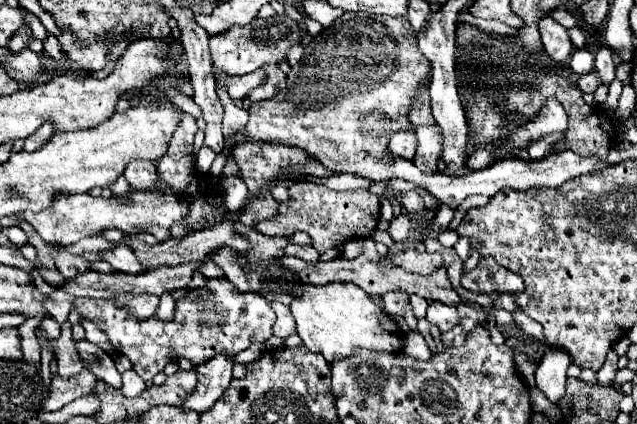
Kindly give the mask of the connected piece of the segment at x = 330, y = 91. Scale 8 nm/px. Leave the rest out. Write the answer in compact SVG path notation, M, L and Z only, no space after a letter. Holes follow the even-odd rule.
M342 16L312 38L310 46L304 46L302 60L292 66L286 88L274 100L256 102L248 108L250 120L244 128L244 136L252 142L302 148L334 174L354 174L374 182L390 178L408 180L426 188L440 204L446 204L452 210L472 194L494 196L502 188L556 188L566 180L608 166L606 160L598 160L596 156L582 158L572 150L564 150L532 162L522 162L516 156L500 158L484 170L448 176L442 172L424 174L414 162L388 156L390 136L402 128L410 128L408 108L422 78L430 72L432 66L418 50L416 32L406 16ZM312 148L324 148L326 152L312 152Z

